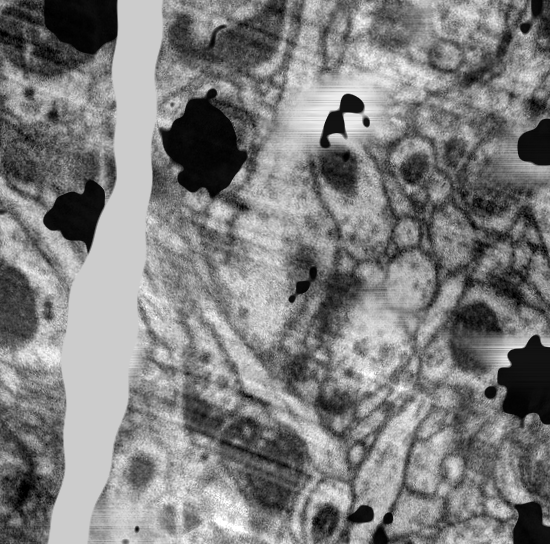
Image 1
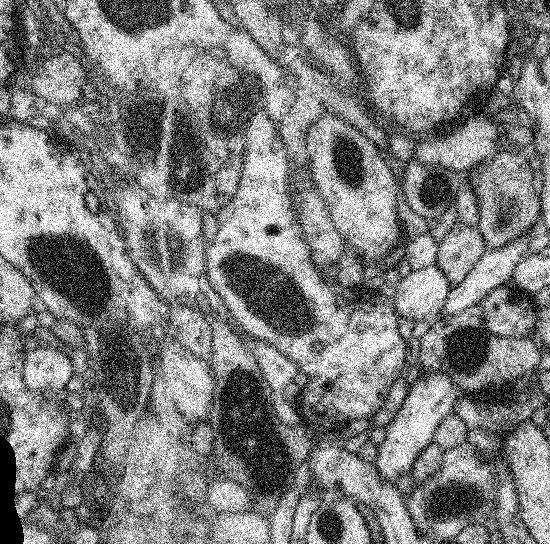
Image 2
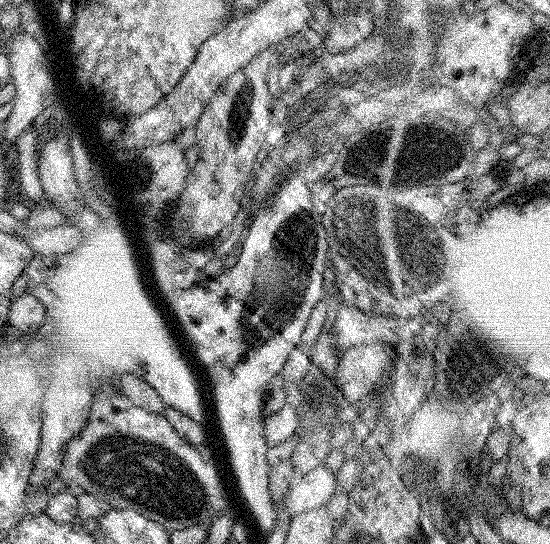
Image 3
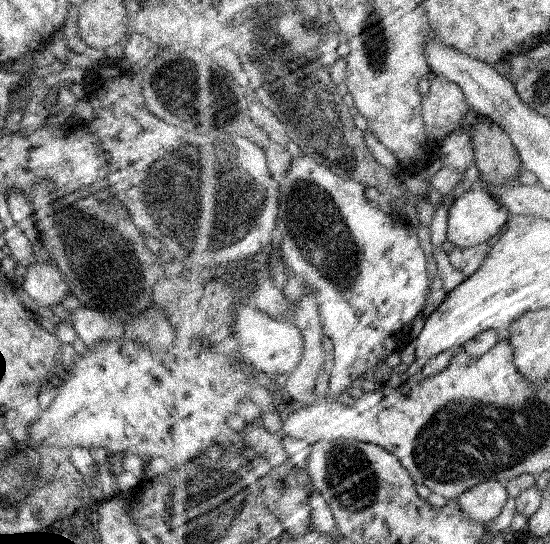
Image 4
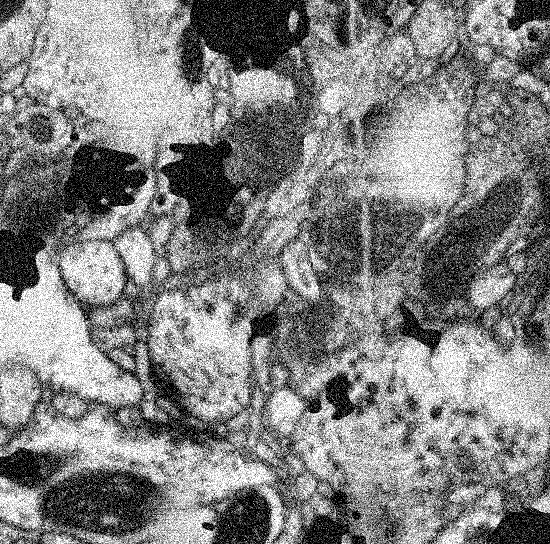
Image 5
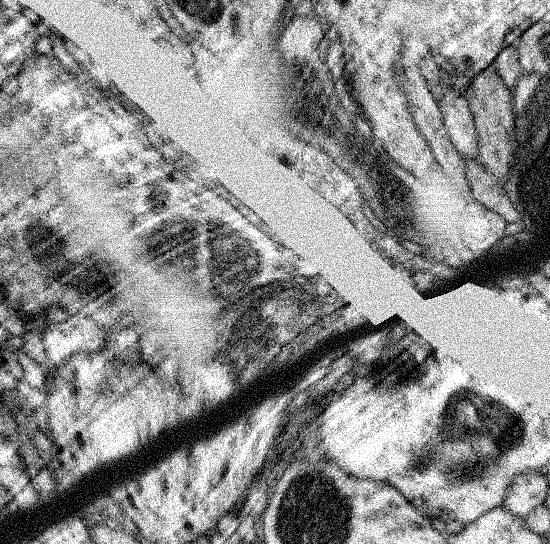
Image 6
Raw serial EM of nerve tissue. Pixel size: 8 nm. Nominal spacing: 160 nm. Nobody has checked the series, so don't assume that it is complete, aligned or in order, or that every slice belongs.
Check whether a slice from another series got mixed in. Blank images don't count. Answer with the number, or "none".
none

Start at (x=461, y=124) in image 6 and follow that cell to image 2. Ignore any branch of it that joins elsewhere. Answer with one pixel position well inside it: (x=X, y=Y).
(x=422, y=252)

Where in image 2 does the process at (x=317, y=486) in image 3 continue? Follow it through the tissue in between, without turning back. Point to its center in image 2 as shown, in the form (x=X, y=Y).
(x=226, y=496)

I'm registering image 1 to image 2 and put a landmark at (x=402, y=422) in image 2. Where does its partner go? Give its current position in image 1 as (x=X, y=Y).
(x=400, y=407)

